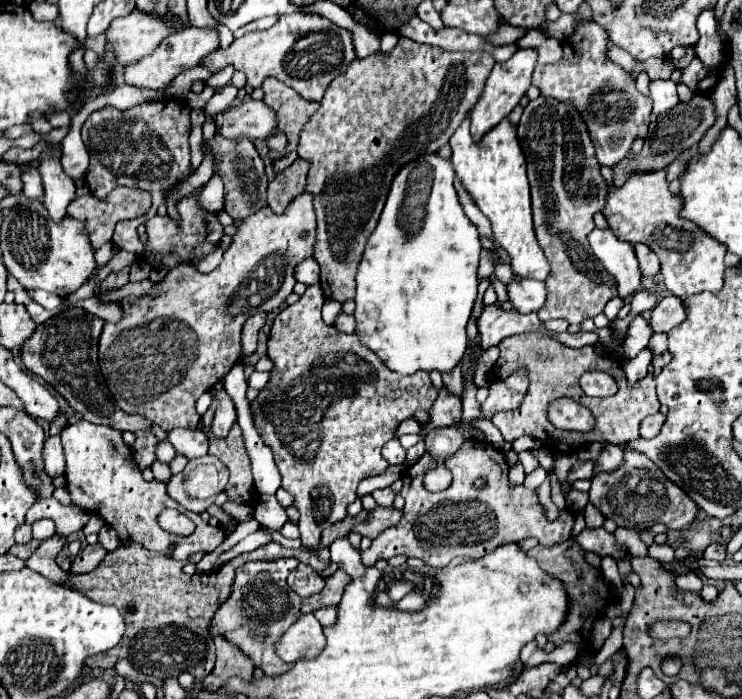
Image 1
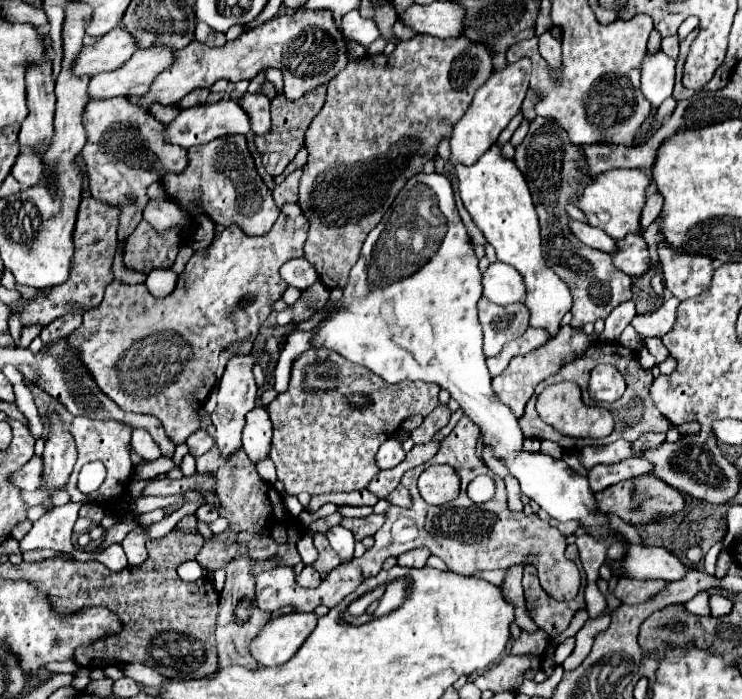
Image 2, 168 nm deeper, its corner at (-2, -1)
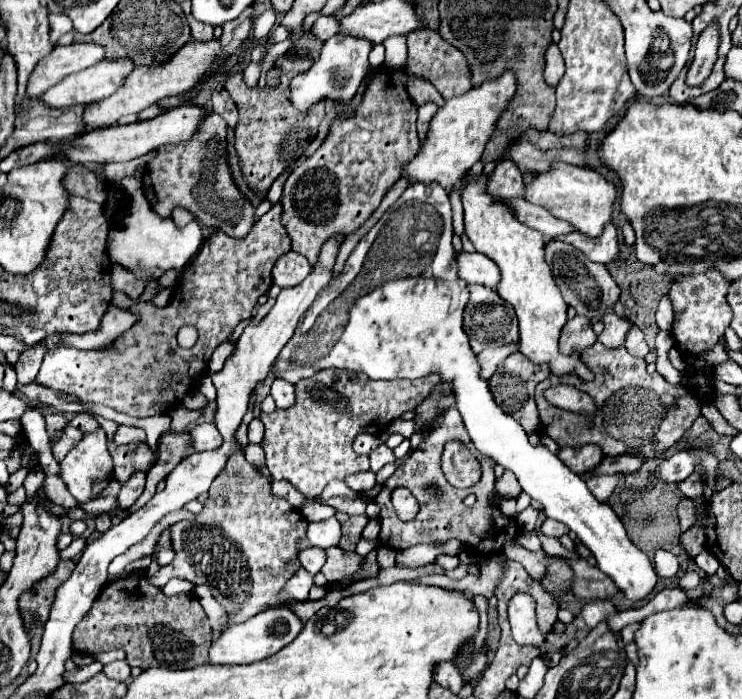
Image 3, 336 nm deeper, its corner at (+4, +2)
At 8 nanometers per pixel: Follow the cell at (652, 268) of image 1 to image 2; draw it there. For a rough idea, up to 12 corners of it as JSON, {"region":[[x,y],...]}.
{"region":[[640,233],[616,241],[612,265],[630,277],[650,269],[650,255]]}

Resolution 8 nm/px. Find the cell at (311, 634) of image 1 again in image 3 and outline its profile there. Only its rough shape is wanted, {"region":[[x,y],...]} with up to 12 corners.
{"region":[[288,608],[258,612],[222,632],[210,664],[270,658],[300,634]]}

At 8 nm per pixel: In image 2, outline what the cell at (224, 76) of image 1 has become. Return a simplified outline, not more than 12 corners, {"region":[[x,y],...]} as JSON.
{"region":[[196,89],[176,103],[178,109],[206,103],[210,91]]}

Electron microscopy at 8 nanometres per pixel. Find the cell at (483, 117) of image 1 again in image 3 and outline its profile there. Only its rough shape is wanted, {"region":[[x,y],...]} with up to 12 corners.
{"region":[[504,72],[446,100],[410,182],[446,190],[480,160],[516,94]]}

